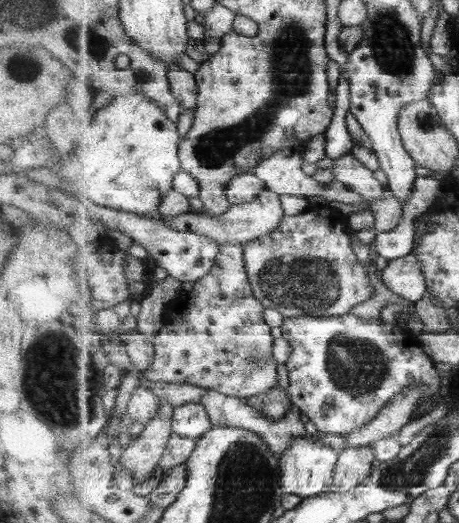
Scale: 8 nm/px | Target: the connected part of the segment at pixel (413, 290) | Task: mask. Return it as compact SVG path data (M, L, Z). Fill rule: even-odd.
M416 252L392 260L383 270L382 280L395 294L416 304L429 292L422 262Z

